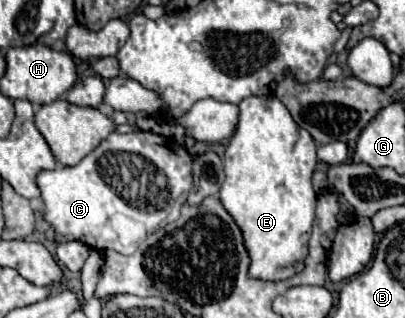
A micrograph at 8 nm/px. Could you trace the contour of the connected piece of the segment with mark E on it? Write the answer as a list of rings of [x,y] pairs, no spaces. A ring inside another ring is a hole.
[[[273,95],[247,97],[239,103],[239,109],[241,113],[237,131],[223,155],[225,183],[219,191],[219,199],[243,233],[243,243],[247,245],[247,253],[251,257],[251,265],[247,271],[249,277],[261,281],[285,281],[287,277],[301,273],[303,261],[307,259],[307,243],[311,237],[317,205],[317,195],[311,187],[311,175],[317,165],[317,145],[313,137],[293,121],[289,109]]]

